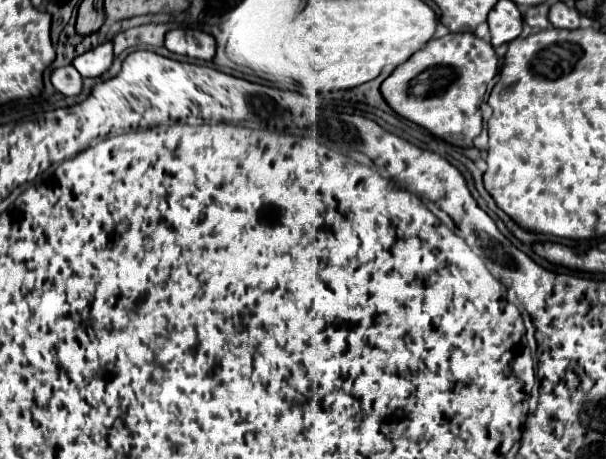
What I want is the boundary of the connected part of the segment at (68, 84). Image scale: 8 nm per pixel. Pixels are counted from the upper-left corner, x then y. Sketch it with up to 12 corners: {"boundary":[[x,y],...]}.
{"boundary":[[73,65],[53,71],[51,83],[71,97],[81,93],[83,77]]}

